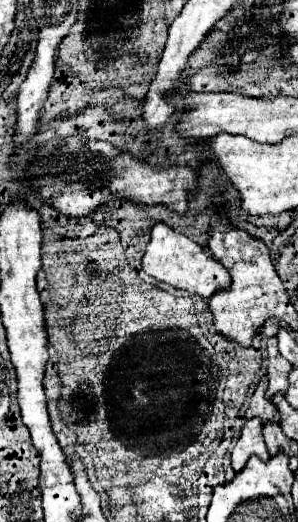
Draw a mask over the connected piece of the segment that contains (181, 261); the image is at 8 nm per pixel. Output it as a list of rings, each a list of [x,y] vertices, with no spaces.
[[[156,223],[152,227],[150,243],[146,245],[146,251],[142,257],[142,269],[158,281],[164,281],[176,289],[198,293],[200,297],[210,297],[214,291],[228,289],[230,285],[230,275],[220,261],[214,261],[214,257],[204,247],[200,247],[190,237],[176,233],[166,223]]]

